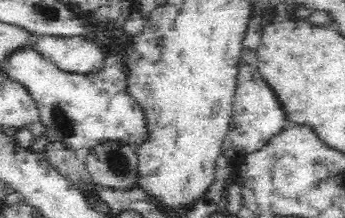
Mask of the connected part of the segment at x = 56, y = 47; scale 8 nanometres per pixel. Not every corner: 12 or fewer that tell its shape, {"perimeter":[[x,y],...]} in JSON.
{"perimeter":[[38,35],[33,48],[61,70],[89,74],[105,51],[85,38]]}

